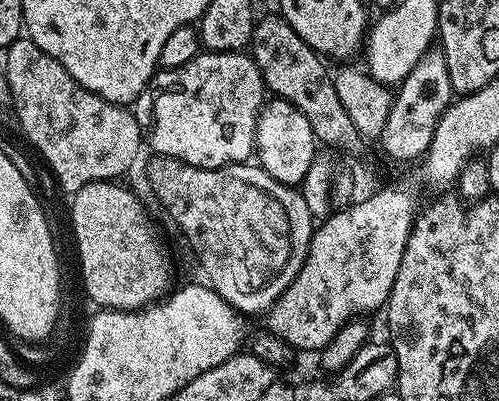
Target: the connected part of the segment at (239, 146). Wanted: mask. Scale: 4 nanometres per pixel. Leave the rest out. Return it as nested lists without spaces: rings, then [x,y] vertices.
[[[206,50],[192,57],[184,66],[155,71],[146,89],[134,101],[132,111],[139,128],[148,129],[148,144],[154,147],[152,149],[157,155],[171,156],[197,168],[223,168],[226,164],[251,159],[256,145],[254,133],[248,125],[261,103],[262,92],[264,83],[261,70],[249,55]]]

